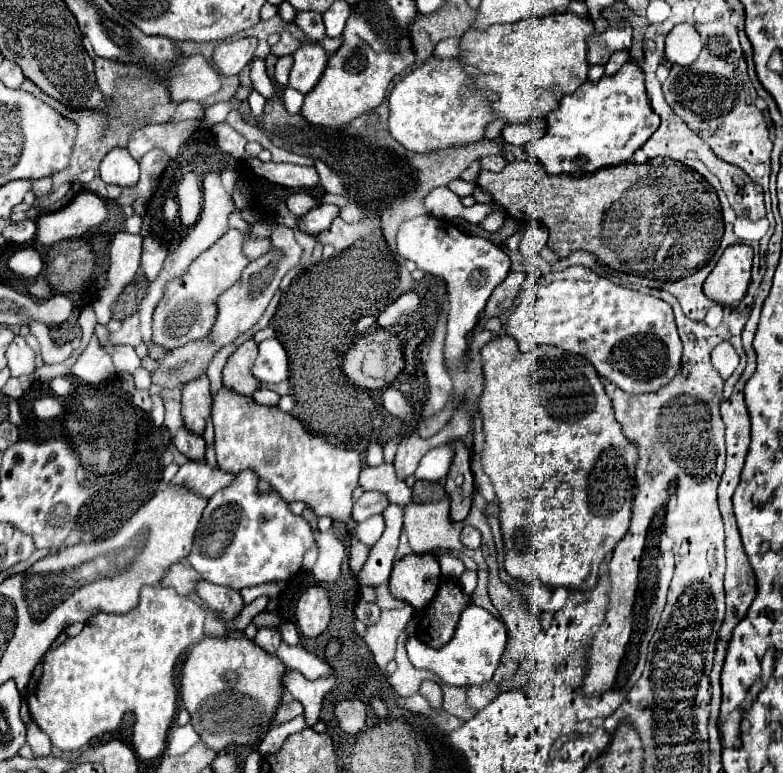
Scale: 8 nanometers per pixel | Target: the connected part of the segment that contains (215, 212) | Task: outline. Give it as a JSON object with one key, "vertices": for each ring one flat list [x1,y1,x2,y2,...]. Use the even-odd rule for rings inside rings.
{"vertices":[[207,173,205,179,203,179,203,207,201,207,201,215,197,219,197,223,189,229,187,237,181,241,177,253,173,257,167,257,165,259,165,267,163,271,159,273,159,277,149,285,149,293,147,293,147,299,141,301,141,307,139,307,139,317,141,317,141,331,143,331,143,339,147,343,151,343,151,315,163,295,163,287,165,283,169,283,169,279,175,279,177,275,181,275,181,271,185,271,185,267,205,249,209,249,227,229,229,229,229,215,235,211,235,203,231,199,231,195,225,191,225,187,221,185,221,177,219,173]]}

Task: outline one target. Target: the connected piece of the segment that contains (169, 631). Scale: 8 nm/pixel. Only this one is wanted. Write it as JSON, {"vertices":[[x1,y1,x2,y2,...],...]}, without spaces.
{"vertices":[[145,585,139,595,139,605,125,615,95,613,77,637,69,637,59,647,47,651,37,663,27,687,31,719,49,735,53,747,61,751,81,751,93,737,115,731,127,711,141,711,145,725,151,725,153,733,151,753,159,751,161,755,177,711,177,689,173,685,175,661,187,647,203,639,203,621,205,611,197,603,177,595,173,587,163,585]]}

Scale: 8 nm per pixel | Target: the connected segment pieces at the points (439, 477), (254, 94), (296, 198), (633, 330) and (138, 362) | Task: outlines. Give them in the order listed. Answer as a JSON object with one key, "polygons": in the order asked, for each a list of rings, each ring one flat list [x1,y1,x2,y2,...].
{"polygons":[[[439,445,425,453,425,457,419,461,419,467,415,471,415,479,425,479,431,483,445,481,449,475,453,463,453,447,451,445]],[[253,90,248,97,248,103,254,118,259,118,263,115,266,99,257,91]],[[301,191,301,193,291,195,291,197,287,199,287,205,289,205,289,209,291,209,297,217,303,217,303,215,307,215,313,207,319,207,319,205,321,205,321,199,317,199,317,197,313,197,313,195]],[[583,265,553,273,545,281,537,283,537,289,525,295,511,313,505,331,517,341,521,353,529,353,537,345,555,345,585,357,601,377,615,383,625,393,651,393,667,385,679,371,683,353,673,309,665,301,615,285]],[[129,345,108,346,103,350,112,358,117,372,133,373,137,367,142,367,142,360,137,356,135,349]]]}

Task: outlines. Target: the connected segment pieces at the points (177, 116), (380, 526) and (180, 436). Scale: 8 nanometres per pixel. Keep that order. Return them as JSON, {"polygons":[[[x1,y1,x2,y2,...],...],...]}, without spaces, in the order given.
{"polygons":[[[185,101,180,103,171,118,170,122,179,122,188,119,200,120,204,117,205,108,193,101]],[[373,515,371,519,355,525,355,535,357,535,357,539,361,543,365,543,367,547,373,547,379,541,379,537,383,535,383,529,385,529,383,517,381,515]],[[181,427,177,431,173,443,187,459,205,459,205,441,203,441,203,437,187,431,185,427]]]}

